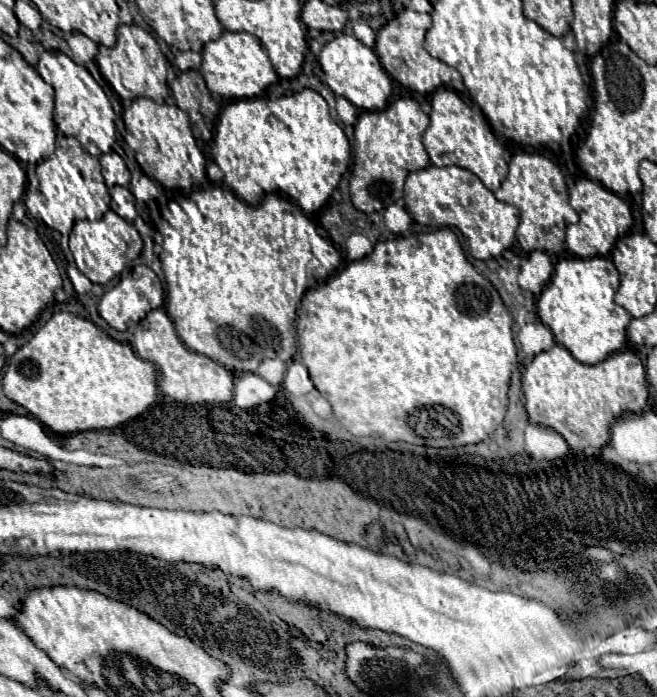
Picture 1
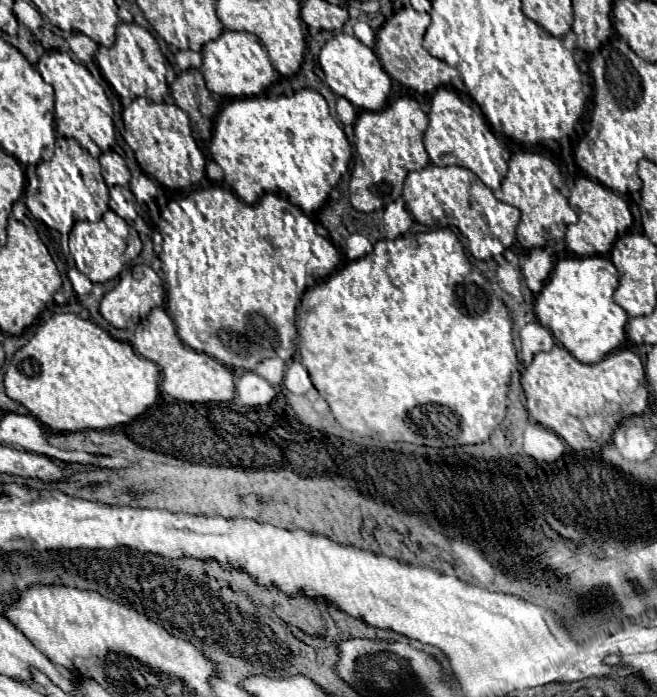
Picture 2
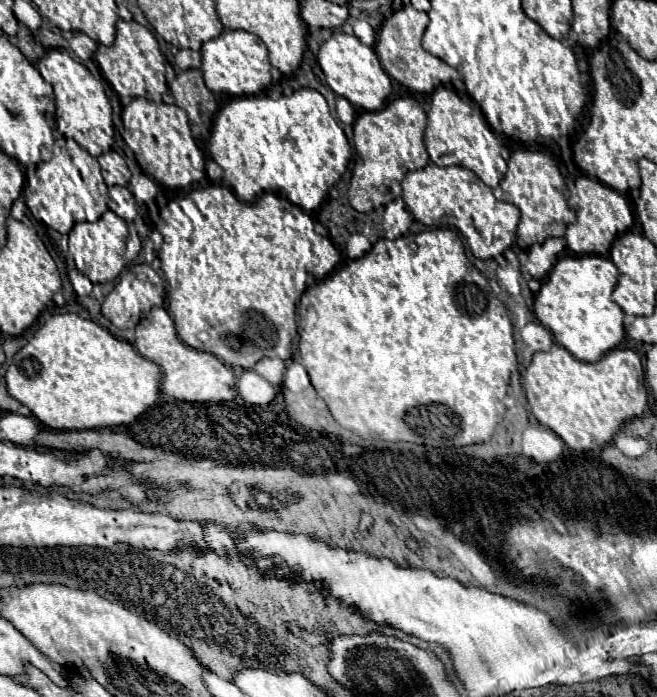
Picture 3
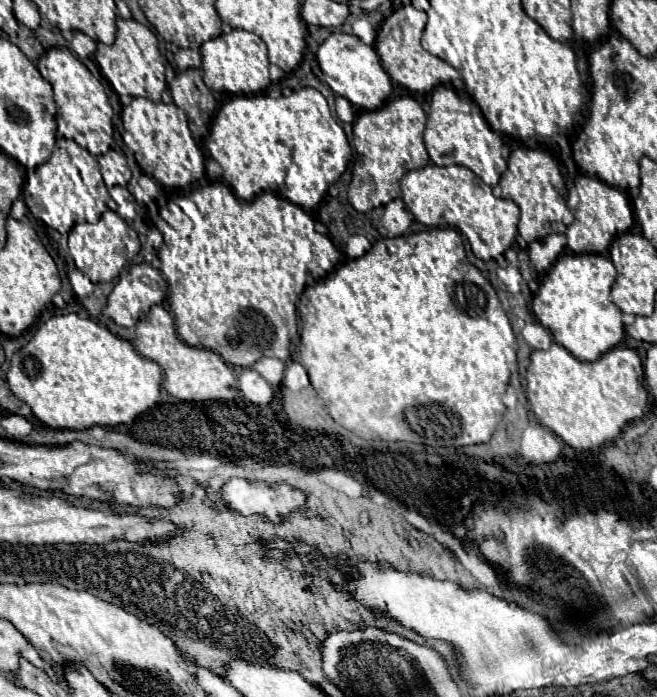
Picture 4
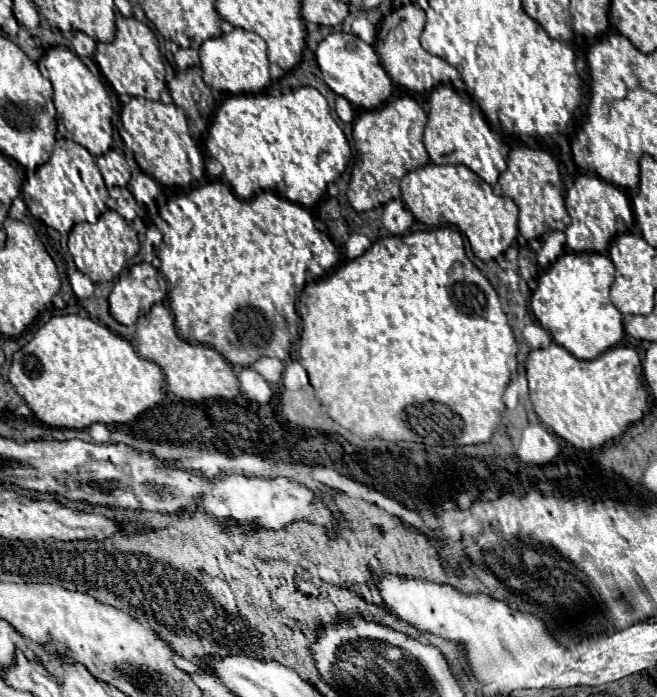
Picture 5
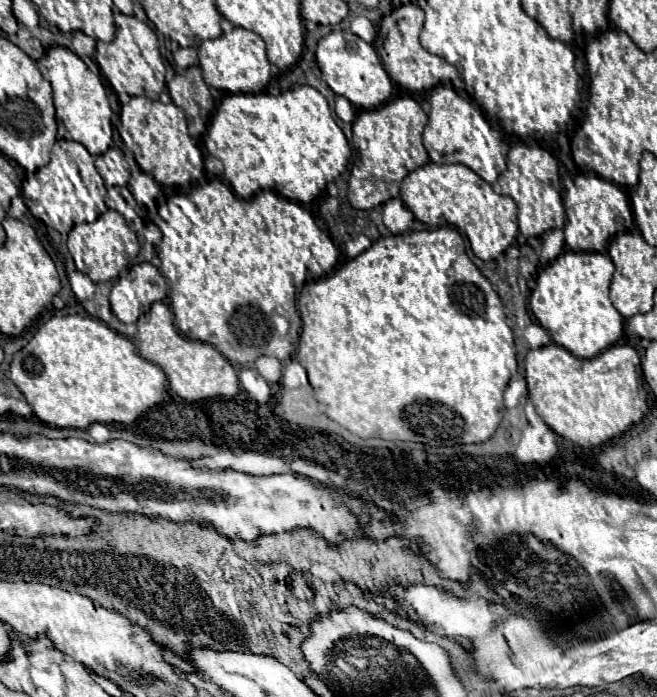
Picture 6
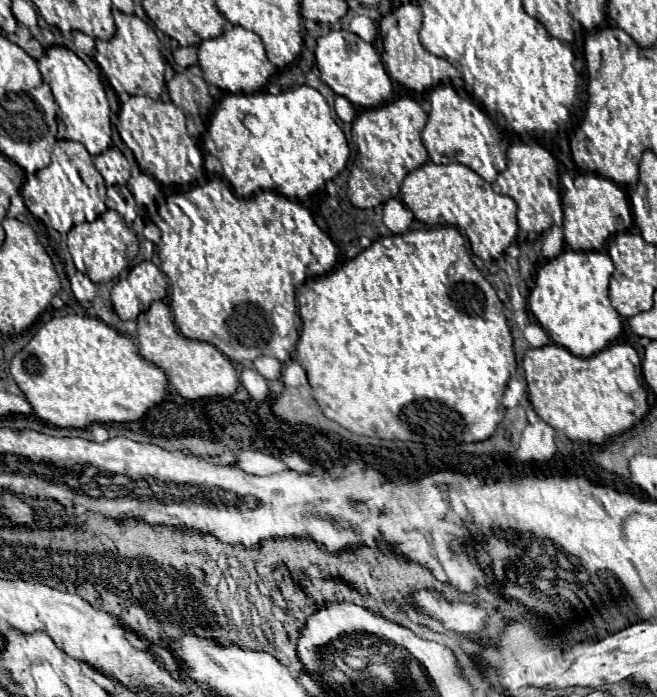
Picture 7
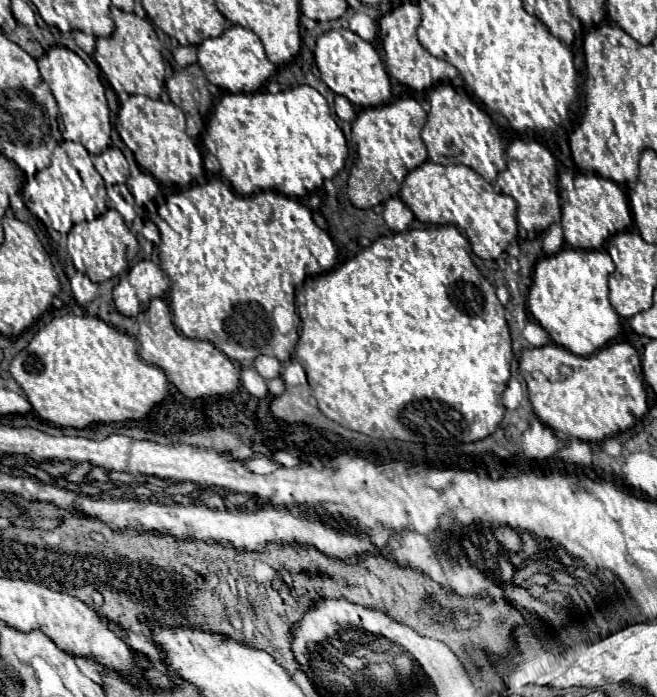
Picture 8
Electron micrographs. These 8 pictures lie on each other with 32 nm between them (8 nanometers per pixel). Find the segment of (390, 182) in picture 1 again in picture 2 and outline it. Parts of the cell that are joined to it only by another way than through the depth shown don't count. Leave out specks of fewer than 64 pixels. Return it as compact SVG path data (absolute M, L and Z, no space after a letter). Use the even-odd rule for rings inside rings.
M400 98L386 106L384 110L378 112L362 112L354 124L354 148L356 148L356 158L354 158L354 170L350 178L350 202L356 210L360 212L374 212L384 208L386 204L398 200L402 196L402 184L408 172L412 170L422 170L428 166L430 158L428 152L422 144L424 130L428 128L428 116L420 110L418 102L414 98Z

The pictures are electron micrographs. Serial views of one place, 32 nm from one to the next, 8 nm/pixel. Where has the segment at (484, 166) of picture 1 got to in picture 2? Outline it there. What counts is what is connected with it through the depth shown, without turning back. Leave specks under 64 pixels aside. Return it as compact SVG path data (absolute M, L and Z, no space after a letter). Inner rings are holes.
M440 87L432 96L432 108L430 108L430 124L424 132L424 146L430 154L432 164L436 166L462 166L472 170L490 190L498 190L502 178L508 172L508 164L502 156L504 145L492 134L490 124L486 118L472 110L468 104L454 90Z

